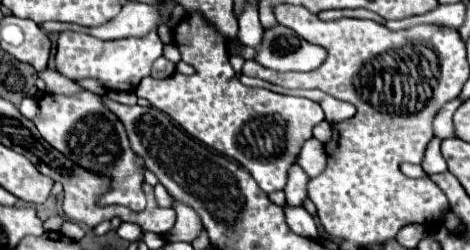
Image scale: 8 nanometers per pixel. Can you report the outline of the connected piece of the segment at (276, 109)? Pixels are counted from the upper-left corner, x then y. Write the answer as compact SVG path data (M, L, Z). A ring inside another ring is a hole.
M200 16L184 18L174 30L174 40L182 52L182 60L192 64L196 72L192 76L184 76L184 74L176 72L174 78L170 78L170 80L156 80L156 78L148 76L138 84L136 96L146 98L152 106L166 112L196 140L208 144L210 148L222 152L228 158L234 158L238 164L242 164L252 174L252 178L258 182L258 186L264 192L282 190L288 180L288 168L294 164L294 158L300 152L302 144L312 136L312 128L324 120L324 112L322 112L320 104L306 100L306 98L298 98L298 96L276 94L266 88L244 86L236 78L234 68L230 66L224 36L220 36Z

